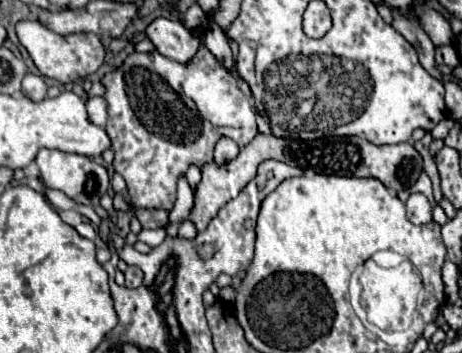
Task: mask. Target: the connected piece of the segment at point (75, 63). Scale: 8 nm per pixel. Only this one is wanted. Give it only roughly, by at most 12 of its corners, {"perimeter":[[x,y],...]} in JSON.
{"perimeter":[[39,21],[17,35],[39,73],[73,83],[95,73],[105,49],[95,33],[59,35]]}

